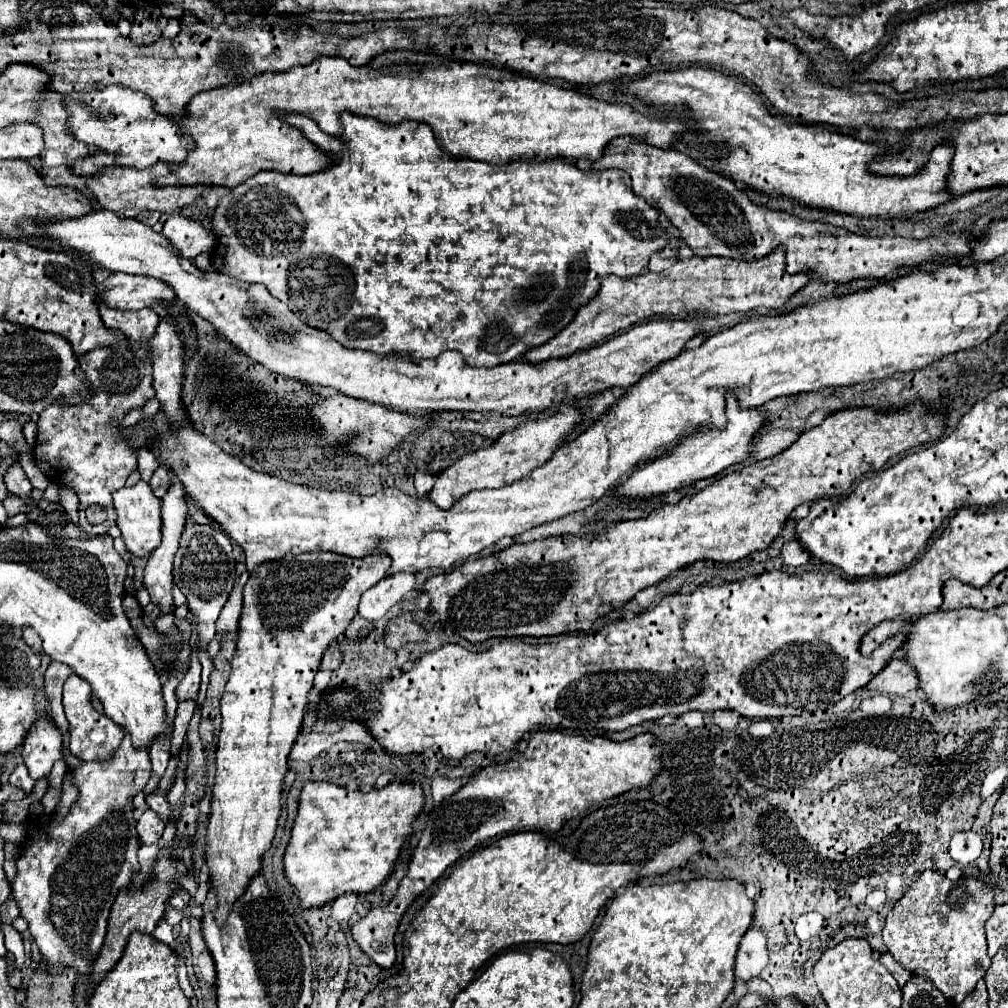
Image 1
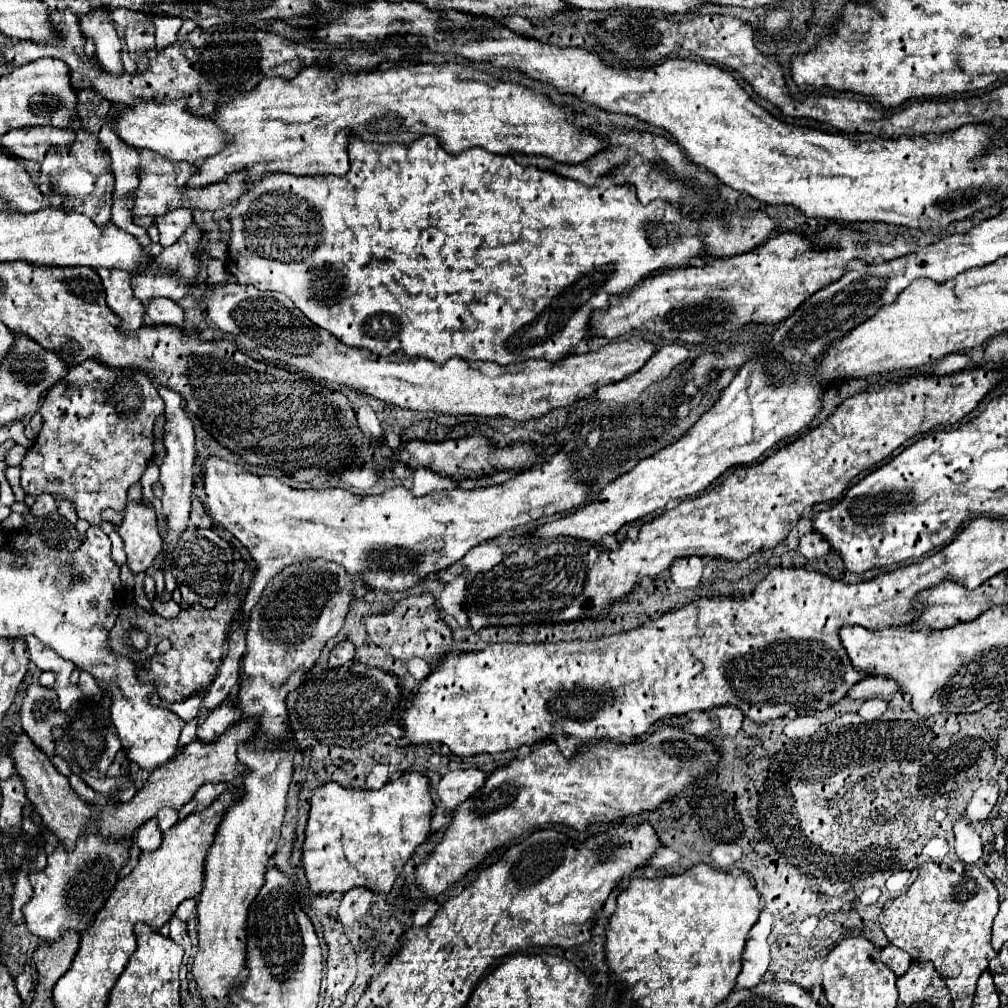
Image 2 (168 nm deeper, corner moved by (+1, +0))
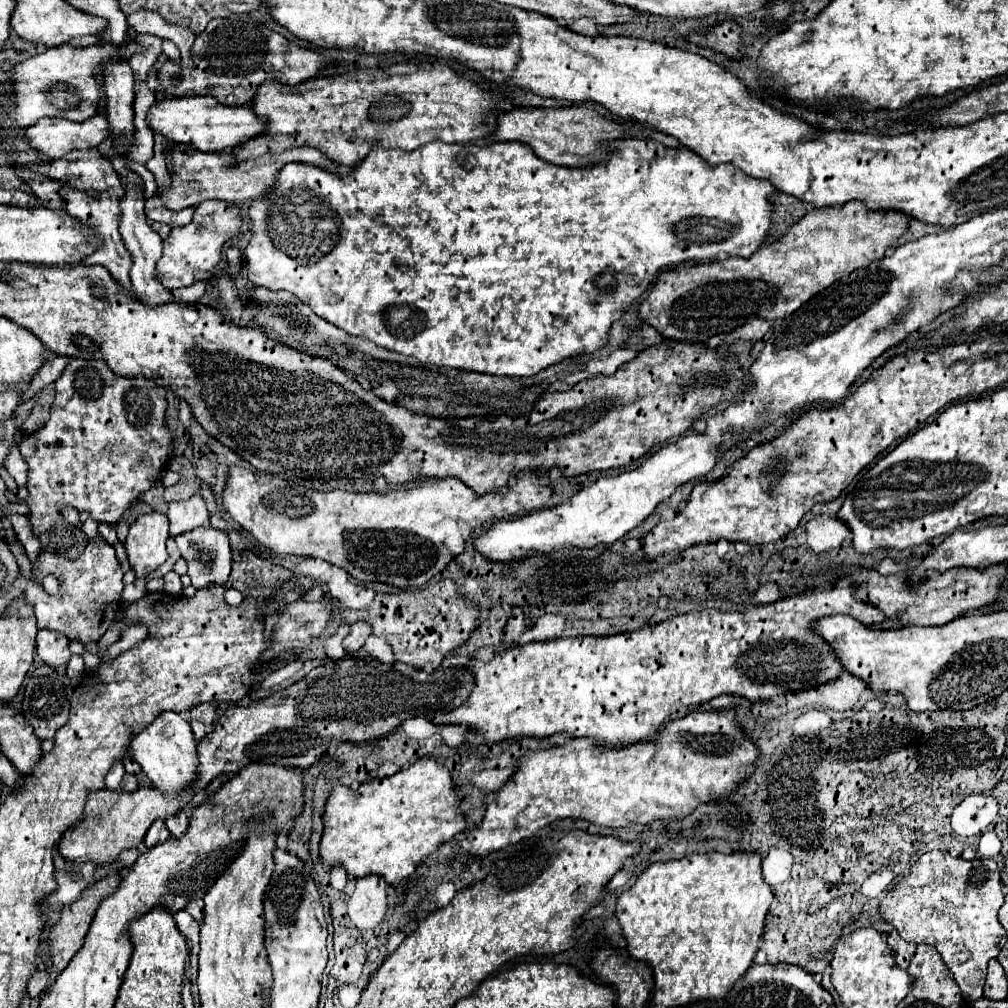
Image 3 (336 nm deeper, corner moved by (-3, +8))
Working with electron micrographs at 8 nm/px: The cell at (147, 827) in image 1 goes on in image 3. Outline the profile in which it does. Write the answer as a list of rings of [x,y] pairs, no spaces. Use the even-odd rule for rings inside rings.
[[[157,820],[157,822],[153,822],[153,824],[151,824],[151,828],[147,830],[143,844],[145,844],[147,848],[151,848],[151,846],[155,846],[155,844],[165,842],[169,836],[171,836],[171,834],[169,834],[169,830],[165,828],[163,820]]]

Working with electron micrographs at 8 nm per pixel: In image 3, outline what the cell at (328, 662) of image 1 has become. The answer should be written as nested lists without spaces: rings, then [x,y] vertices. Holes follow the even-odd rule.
[[[357,622],[357,624],[353,624],[351,626],[351,632],[345,636],[345,640],[343,640],[343,648],[349,652],[349,654],[353,654],[353,652],[357,652],[363,644],[365,644],[365,640],[369,638],[369,634],[371,634],[371,626],[367,624],[367,622]]]

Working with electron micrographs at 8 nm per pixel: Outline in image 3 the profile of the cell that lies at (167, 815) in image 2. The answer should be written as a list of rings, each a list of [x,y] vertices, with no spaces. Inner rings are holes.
[[[179,810],[179,812],[175,812],[173,816],[169,816],[169,818],[165,820],[165,826],[169,828],[169,832],[171,832],[173,836],[181,836],[181,834],[187,830],[187,822],[189,822],[187,812],[185,812],[185,810]]]

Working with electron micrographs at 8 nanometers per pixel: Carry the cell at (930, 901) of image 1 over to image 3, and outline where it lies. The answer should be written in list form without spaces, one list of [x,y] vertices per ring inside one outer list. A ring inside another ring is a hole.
[[[927,852],[917,862],[911,864],[911,870],[905,878],[901,878],[881,902],[881,918],[895,926],[903,940],[915,944],[929,944],[943,956],[943,962],[953,972],[955,982],[961,988],[961,994],[967,1002],[975,1002],[983,996],[983,984],[987,974],[987,962],[997,958],[999,950],[1007,942],[1007,934],[997,920],[997,912],[1003,906],[1003,892],[1001,892],[1001,876],[999,866],[995,860],[975,858],[951,858],[949,852]]]

